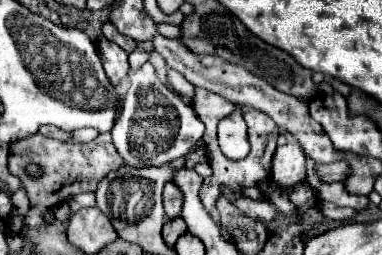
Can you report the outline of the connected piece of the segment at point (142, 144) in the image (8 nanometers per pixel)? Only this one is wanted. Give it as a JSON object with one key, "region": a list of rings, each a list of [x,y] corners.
{"region":[[[151,62],[143,64],[137,72],[131,72],[131,86],[125,94],[125,104],[119,120],[115,122],[111,136],[113,144],[127,166],[163,166],[175,158],[185,156],[201,138],[203,122],[177,94],[173,94],[155,74]]]}

